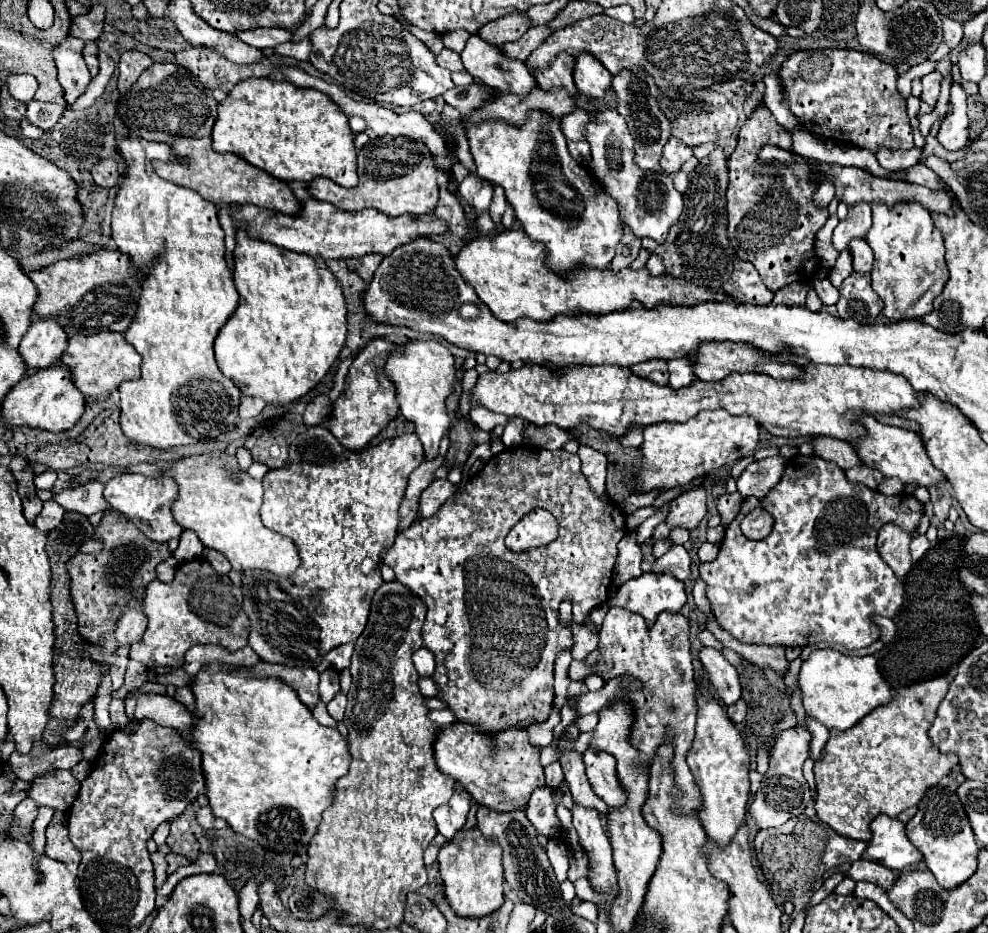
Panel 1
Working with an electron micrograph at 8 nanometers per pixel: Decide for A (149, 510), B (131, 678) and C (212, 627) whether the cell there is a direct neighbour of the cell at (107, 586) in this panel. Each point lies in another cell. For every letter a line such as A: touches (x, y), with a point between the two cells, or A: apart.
A: touches (145, 534)
B: apart
C: touches (145, 589)

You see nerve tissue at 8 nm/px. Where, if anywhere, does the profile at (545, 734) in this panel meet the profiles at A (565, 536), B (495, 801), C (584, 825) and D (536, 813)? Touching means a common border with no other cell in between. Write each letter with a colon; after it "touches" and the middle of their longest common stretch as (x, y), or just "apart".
A: touches (547, 718)
B: touches (529, 741)
C: apart
D: apart

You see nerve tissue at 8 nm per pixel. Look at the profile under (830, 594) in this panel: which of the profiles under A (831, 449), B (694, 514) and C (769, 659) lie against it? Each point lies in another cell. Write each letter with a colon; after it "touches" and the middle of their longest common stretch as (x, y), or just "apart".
A: touches (829, 461)
B: apart
C: touches (742, 641)

